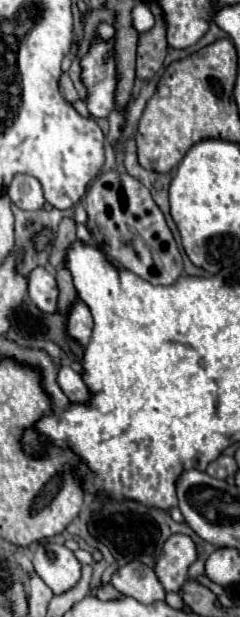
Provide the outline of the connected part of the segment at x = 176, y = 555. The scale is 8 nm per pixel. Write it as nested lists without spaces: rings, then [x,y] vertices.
[[[174,534],[164,544],[164,556],[156,562],[156,576],[166,592],[178,592],[188,574],[188,566],[198,558],[196,544],[186,534]]]

